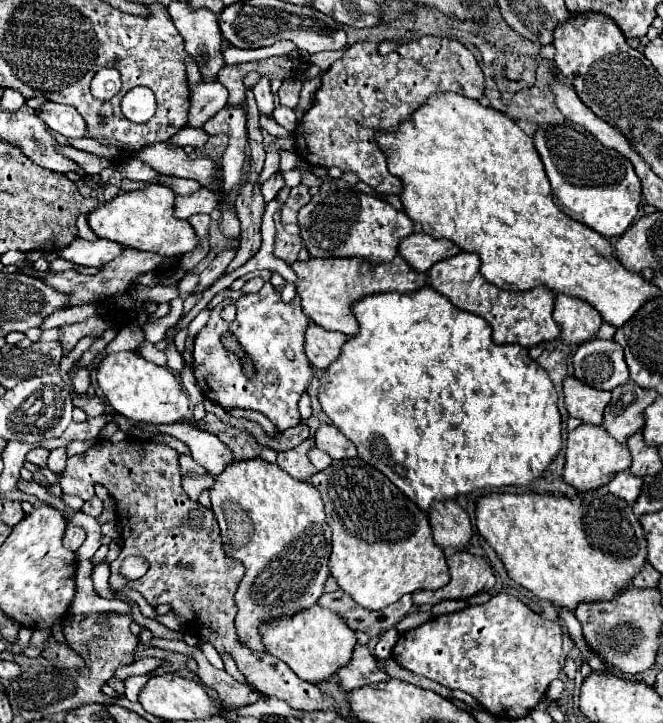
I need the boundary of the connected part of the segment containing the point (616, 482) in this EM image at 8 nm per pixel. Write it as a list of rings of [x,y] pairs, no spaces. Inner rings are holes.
[[[629,472],[617,474],[617,476],[607,484],[607,488],[609,488],[611,494],[615,494],[617,498],[621,498],[621,500],[625,500],[625,502],[629,502],[629,504],[633,504],[633,502],[639,498],[641,486],[643,486],[643,478],[637,478],[637,476],[633,476],[633,474],[629,474]]]

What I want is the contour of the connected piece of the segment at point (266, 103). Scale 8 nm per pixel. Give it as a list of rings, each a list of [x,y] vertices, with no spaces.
[[[261,76],[261,80],[253,86],[253,94],[255,94],[255,100],[257,100],[257,106],[259,106],[259,112],[263,116],[271,116],[273,114],[273,94],[269,90],[269,80]]]

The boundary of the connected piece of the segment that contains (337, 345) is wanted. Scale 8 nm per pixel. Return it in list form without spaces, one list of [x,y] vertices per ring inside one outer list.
[[[309,324],[305,332],[305,352],[309,356],[309,362],[319,370],[327,370],[339,358],[341,346],[347,340],[349,338],[341,332],[325,330],[319,324]]]

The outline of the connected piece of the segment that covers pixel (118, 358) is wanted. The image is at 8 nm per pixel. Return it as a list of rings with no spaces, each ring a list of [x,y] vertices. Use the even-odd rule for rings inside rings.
[[[131,350],[105,356],[97,366],[97,384],[113,410],[127,416],[129,420],[149,424],[173,424],[187,418],[189,398],[185,396],[185,390],[175,380],[175,376],[167,368],[147,362]]]

